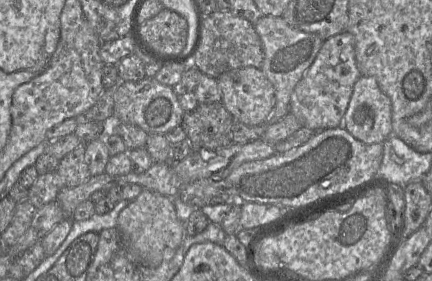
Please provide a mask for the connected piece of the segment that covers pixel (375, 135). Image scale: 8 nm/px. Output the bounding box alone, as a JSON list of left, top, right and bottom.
[343,76,392,143]

